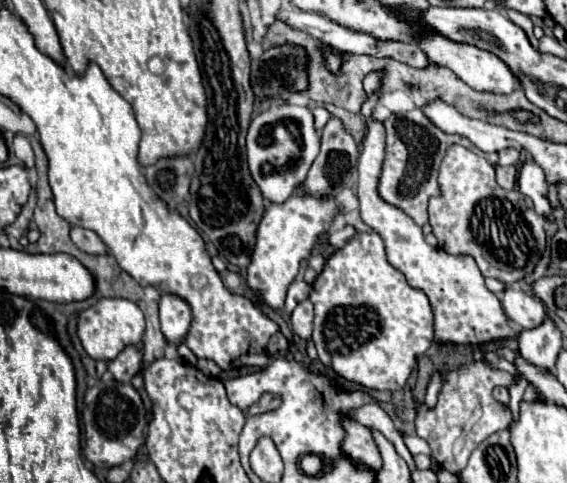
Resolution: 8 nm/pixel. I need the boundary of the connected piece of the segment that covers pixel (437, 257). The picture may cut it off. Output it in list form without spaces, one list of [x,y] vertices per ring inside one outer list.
[[[382,71],[368,73],[364,79],[364,91],[366,101],[362,103],[360,115],[366,125],[366,135],[362,141],[362,153],[358,157],[358,199],[360,199],[360,215],[362,221],[372,227],[386,245],[386,255],[392,267],[404,273],[410,287],[422,289],[434,309],[434,337],[440,343],[452,341],[452,343],[484,343],[490,339],[502,339],[502,337],[516,337],[514,327],[508,323],[500,299],[490,293],[484,285],[484,277],[478,271],[472,257],[466,255],[448,255],[442,249],[430,247],[424,241],[420,225],[408,215],[402,213],[402,209],[382,201],[378,195],[378,177],[384,163],[384,147],[386,147],[386,133],[382,121],[376,121],[372,117],[372,111],[380,99],[382,91]]]

